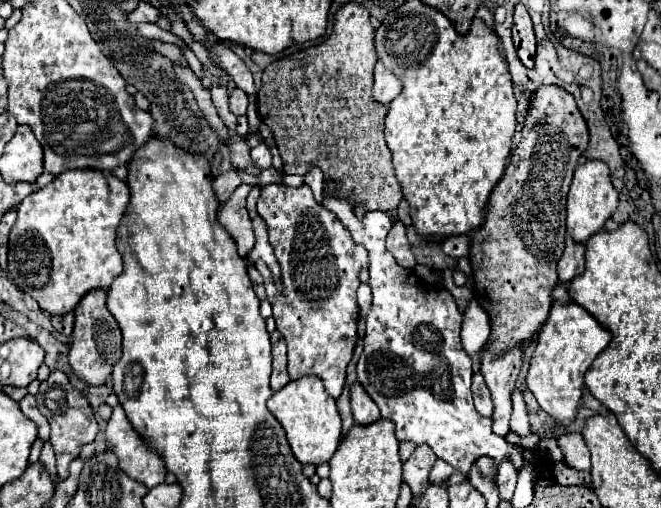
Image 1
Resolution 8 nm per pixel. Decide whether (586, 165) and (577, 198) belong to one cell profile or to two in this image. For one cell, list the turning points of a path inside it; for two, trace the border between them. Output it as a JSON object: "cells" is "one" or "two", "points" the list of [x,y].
{"cells":"one","points":[[585,182]]}

